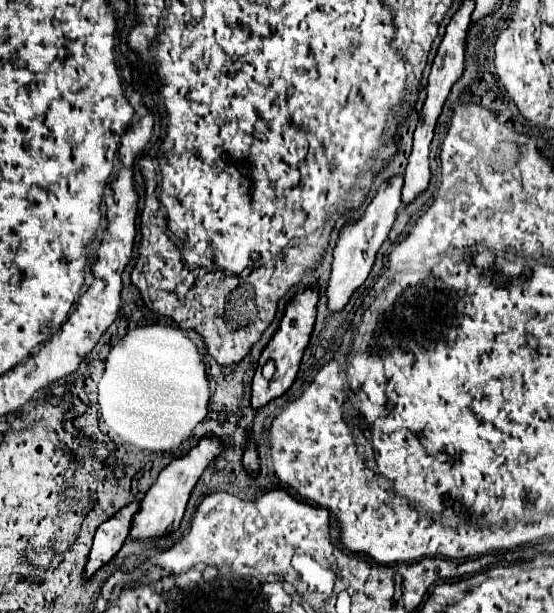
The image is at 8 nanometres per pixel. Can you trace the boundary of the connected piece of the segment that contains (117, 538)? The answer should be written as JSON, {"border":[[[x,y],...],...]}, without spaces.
{"border":[[[131,503],[117,511],[111,519],[103,521],[93,537],[93,547],[87,557],[87,565],[83,569],[83,577],[91,579],[97,569],[113,559],[113,555],[123,547],[123,541],[131,529],[131,517],[137,513],[139,503]]]}

